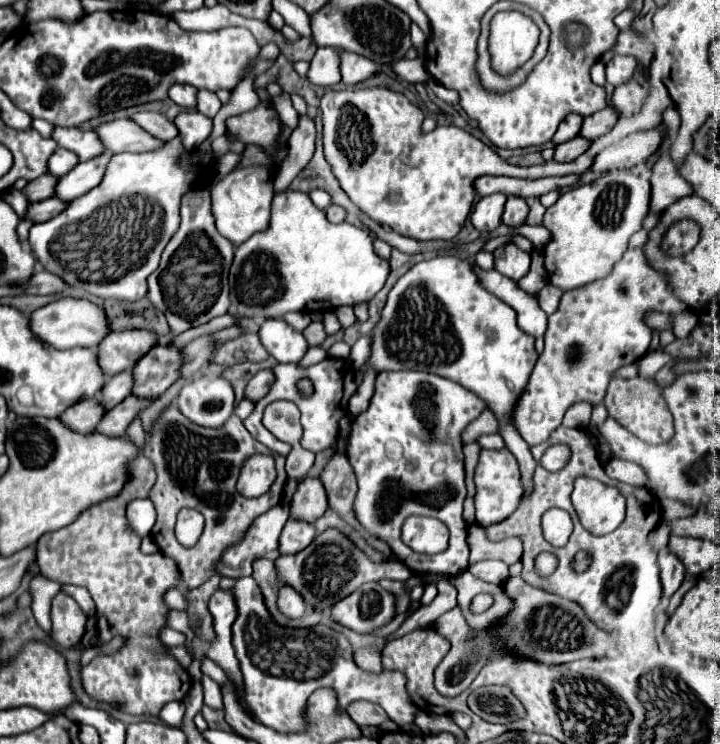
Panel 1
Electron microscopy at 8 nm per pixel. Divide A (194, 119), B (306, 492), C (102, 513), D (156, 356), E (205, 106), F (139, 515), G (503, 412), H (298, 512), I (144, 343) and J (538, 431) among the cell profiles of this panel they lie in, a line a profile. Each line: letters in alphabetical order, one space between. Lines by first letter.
A
B H
C
D
E
F
G
I
J

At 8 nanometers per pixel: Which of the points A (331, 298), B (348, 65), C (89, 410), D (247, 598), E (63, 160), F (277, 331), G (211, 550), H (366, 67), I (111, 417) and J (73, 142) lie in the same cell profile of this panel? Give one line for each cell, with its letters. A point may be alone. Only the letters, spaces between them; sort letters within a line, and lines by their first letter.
A
B H
C
D
E
F
G
I
J

